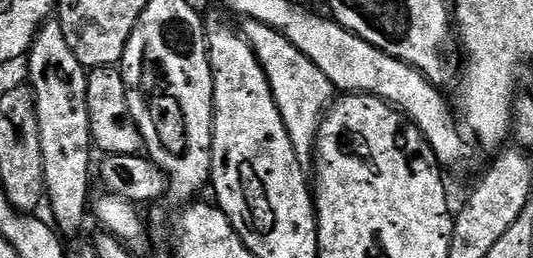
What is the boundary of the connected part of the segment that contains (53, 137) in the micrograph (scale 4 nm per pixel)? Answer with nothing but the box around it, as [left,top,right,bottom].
[25,19,93,234]

